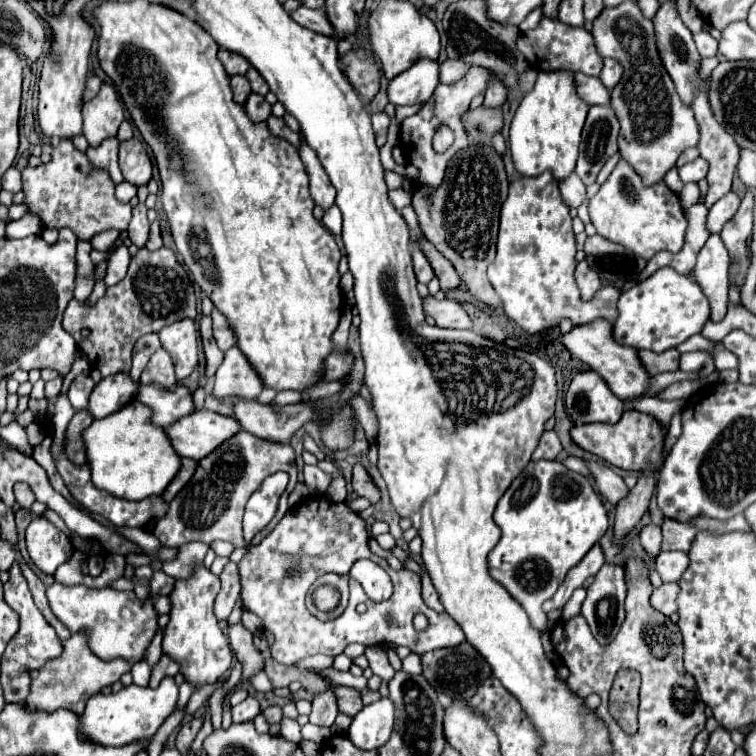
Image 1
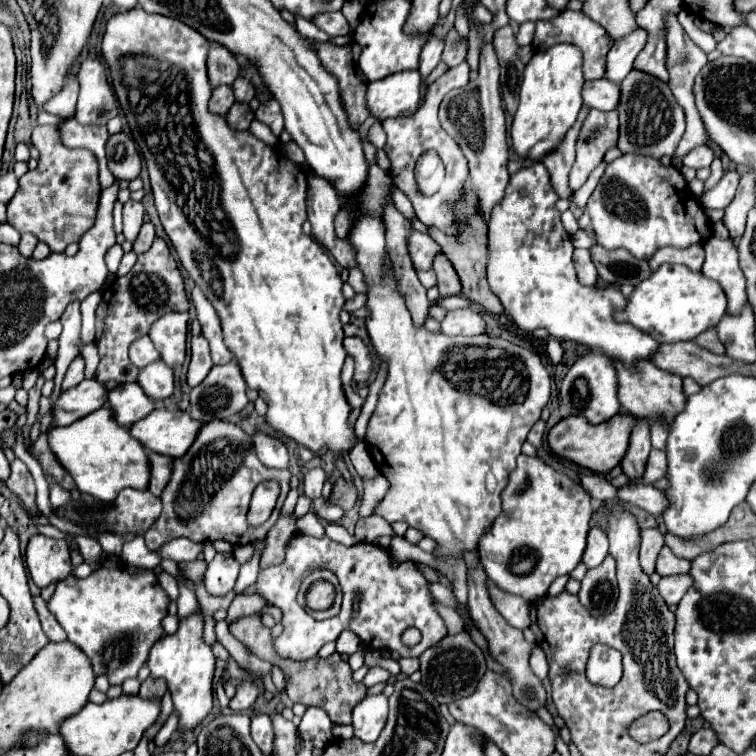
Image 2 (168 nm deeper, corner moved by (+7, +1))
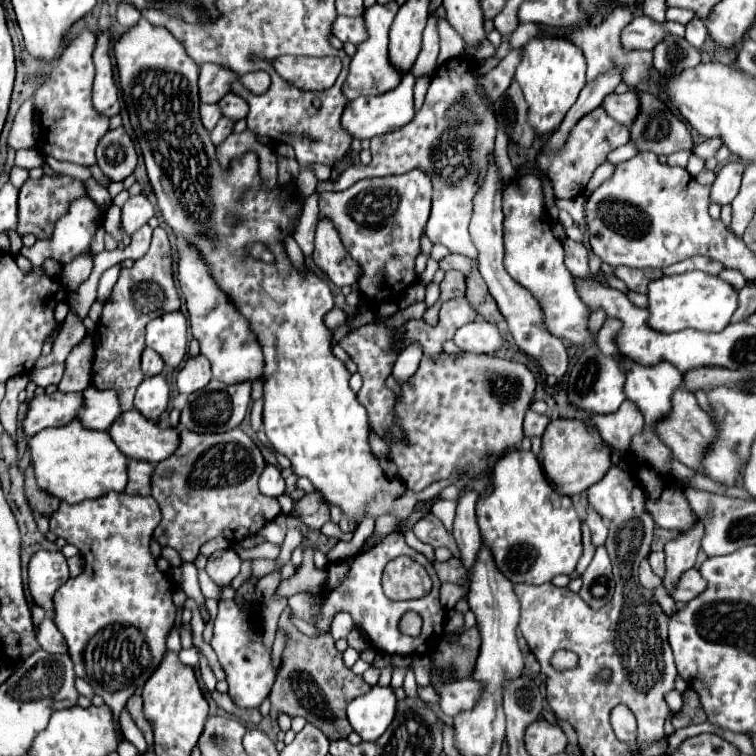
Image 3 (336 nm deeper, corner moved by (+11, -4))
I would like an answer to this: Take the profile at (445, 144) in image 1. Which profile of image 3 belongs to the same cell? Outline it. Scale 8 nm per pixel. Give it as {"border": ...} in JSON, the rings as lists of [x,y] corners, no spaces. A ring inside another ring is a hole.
{"border":[[[412,169],[402,175],[378,177],[378,179],[362,179],[344,191],[332,191],[320,195],[320,219],[330,219],[342,239],[342,245],[350,253],[350,257],[364,267],[364,275],[358,277],[358,287],[362,297],[370,303],[384,303],[398,299],[410,285],[416,283],[418,275],[414,269],[414,261],[420,253],[420,237],[424,235],[424,225],[430,217],[432,207],[432,181],[430,175]]]}

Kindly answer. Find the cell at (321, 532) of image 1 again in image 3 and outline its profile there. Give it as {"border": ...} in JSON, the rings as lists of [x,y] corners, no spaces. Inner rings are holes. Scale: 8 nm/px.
{"border":[[[390,533],[386,539],[382,539],[378,545],[374,545],[370,551],[362,551],[362,553],[354,555],[354,561],[352,559],[350,561],[338,561],[338,563],[332,563],[328,567],[328,581],[324,583],[322,591],[316,595],[316,597],[322,599],[322,613],[316,621],[316,627],[320,629],[320,633],[326,633],[330,629],[330,623],[332,623],[334,615],[338,611],[348,611],[352,615],[352,619],[362,625],[362,629],[366,631],[366,635],[370,639],[370,645],[374,649],[384,651],[388,655],[394,655],[394,653],[398,653],[398,655],[428,655],[436,649],[436,645],[442,637],[442,631],[444,631],[446,613],[440,605],[438,593],[440,593],[440,579],[438,579],[432,563],[424,555],[410,549],[406,545],[402,533]],[[400,555],[412,557],[416,563],[420,563],[428,571],[434,585],[432,585],[432,591],[426,597],[414,599],[414,601],[390,601],[384,595],[382,585],[380,585],[382,571],[384,571],[388,561],[392,561]],[[406,611],[416,611],[424,619],[422,633],[418,637],[402,635],[400,629],[398,629],[398,621]]]}

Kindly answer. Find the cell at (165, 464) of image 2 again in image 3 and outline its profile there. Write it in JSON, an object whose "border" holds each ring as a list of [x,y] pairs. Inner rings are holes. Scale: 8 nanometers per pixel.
{"border":[[[138,459],[128,461],[128,485],[124,493],[128,495],[150,495],[150,475],[154,465]]]}

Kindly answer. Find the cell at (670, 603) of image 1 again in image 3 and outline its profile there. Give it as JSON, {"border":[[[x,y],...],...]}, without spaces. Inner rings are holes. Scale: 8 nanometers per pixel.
{"border":[[[690,569],[682,575],[680,587],[674,591],[672,599],[674,601],[692,601],[694,597],[698,597],[700,593],[704,593],[704,587],[706,587],[706,581],[702,579],[700,571],[698,569]]]}

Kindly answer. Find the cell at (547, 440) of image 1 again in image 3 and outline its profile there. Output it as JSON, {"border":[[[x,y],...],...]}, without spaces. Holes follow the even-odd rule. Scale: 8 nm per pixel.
{"border":[[[528,411],[526,417],[524,417],[524,433],[526,433],[526,437],[540,437],[548,423],[550,423],[550,419],[546,415]]]}

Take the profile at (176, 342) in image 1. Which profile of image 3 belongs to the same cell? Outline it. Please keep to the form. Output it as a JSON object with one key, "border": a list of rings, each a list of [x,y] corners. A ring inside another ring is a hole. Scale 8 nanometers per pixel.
{"border":[[[180,311],[164,313],[148,323],[146,347],[154,349],[168,367],[178,367],[188,349],[188,325]]]}

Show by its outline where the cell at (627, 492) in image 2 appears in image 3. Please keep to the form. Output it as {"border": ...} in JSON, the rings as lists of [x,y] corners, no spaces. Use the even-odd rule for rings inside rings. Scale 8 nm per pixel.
{"border":[[[670,485],[664,489],[664,495],[658,501],[646,501],[650,515],[654,517],[656,525],[662,529],[674,531],[688,531],[696,525],[696,515],[690,509],[690,503],[680,485]]]}

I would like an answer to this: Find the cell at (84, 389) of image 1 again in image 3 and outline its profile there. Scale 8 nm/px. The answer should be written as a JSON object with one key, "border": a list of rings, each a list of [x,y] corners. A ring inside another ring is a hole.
{"border":[[[84,337],[68,355],[66,371],[62,381],[58,383],[58,391],[64,393],[82,393],[90,385],[90,369],[92,369],[92,341]]]}

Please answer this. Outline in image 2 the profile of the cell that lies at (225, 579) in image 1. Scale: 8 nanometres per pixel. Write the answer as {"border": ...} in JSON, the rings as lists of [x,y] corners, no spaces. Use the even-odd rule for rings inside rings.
{"border":[[[228,552],[228,554],[216,554],[216,558],[208,564],[208,570],[206,570],[206,590],[208,594],[212,596],[226,596],[232,588],[234,588],[234,582],[238,578],[238,562],[234,560],[234,556]]]}

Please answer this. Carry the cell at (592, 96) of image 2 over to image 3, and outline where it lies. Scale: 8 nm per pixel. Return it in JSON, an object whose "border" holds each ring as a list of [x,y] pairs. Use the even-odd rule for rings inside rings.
{"border":[[[634,91],[616,95],[612,93],[610,97],[604,99],[604,109],[608,111],[608,115],[624,125],[632,123],[632,117],[636,117],[636,113],[640,113],[640,99],[636,97]]]}

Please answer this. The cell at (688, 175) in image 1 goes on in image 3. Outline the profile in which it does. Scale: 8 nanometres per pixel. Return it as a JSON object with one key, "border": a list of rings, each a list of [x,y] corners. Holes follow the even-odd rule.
{"border":[[[712,137],[712,139],[706,139],[702,141],[700,145],[694,147],[694,155],[702,157],[702,159],[710,159],[716,155],[716,151],[722,147],[722,141],[718,137]]]}

